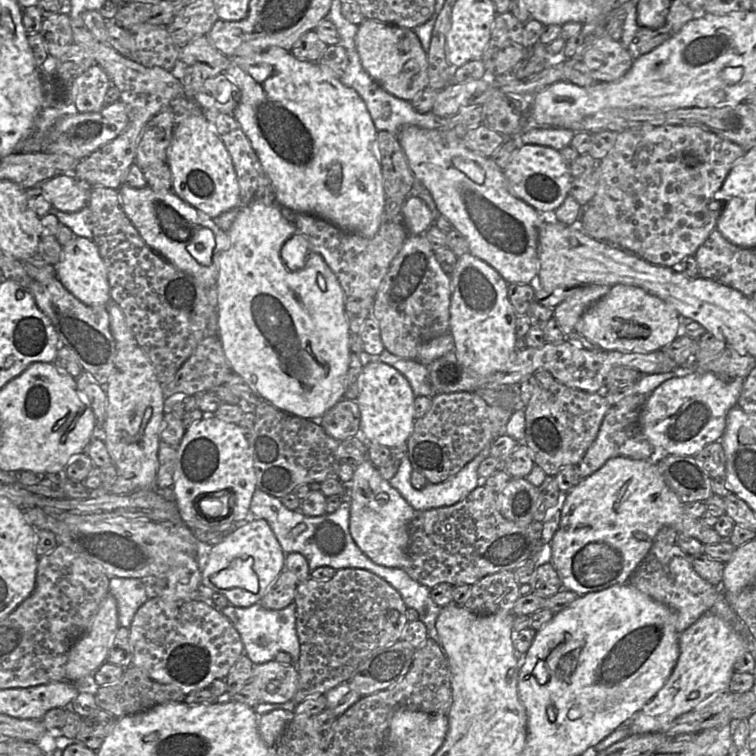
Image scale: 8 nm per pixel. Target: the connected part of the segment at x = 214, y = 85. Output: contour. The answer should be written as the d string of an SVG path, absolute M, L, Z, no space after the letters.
M223 73L205 78L193 101L202 109L216 109L233 116L240 99L240 90Z

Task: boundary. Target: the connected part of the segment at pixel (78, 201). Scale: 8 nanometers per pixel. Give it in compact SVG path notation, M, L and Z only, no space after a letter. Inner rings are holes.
M71 173L57 175L36 187L41 188L53 208L73 213L88 205L89 190L87 190L87 186L91 185L86 181L79 181Z

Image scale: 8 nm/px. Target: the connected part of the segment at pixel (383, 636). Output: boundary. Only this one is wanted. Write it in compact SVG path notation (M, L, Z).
M356 568L336 570L334 576L317 580L311 576L296 588L296 630L300 644L297 661L298 683L291 701L301 703L312 696L325 694L330 689L350 680L352 675L376 650L402 640L408 624L407 606L399 592L376 574Z

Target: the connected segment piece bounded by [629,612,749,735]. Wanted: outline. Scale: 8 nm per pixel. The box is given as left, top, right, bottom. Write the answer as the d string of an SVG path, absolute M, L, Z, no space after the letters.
M711 612L702 615L679 635L677 663L659 692L629 720L630 735L666 730L678 716L729 690L734 664L747 651L749 644L727 622Z

